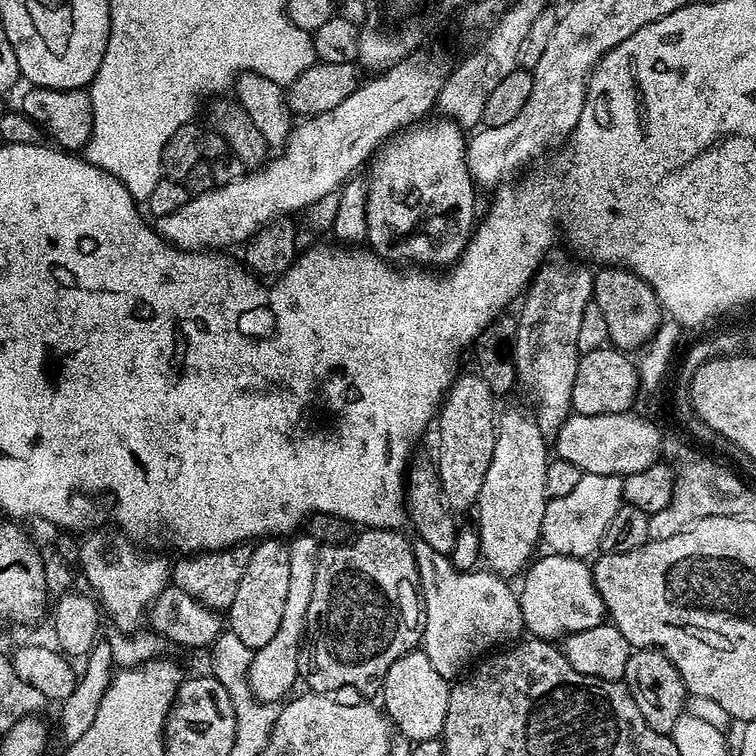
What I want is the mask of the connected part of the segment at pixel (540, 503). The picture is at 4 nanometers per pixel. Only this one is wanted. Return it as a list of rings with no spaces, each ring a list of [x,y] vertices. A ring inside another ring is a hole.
[[[512,408],[509,412],[499,413],[490,470],[486,470],[486,478],[482,478],[482,490],[475,502],[474,513],[476,512],[475,523],[478,525],[483,563],[488,563],[485,565],[500,577],[512,578],[515,572],[521,573],[533,559],[532,551],[536,544],[541,543],[542,518],[550,499],[546,494],[546,466],[549,459],[549,441],[542,434],[531,411],[523,412],[520,408]]]

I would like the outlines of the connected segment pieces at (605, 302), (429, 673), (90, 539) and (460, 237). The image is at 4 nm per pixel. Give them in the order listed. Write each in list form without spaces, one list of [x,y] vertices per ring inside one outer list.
[[[604,266],[599,271],[592,278],[592,303],[598,306],[598,310],[602,310],[602,315],[606,318],[608,344],[625,354],[635,353],[658,330],[665,319],[665,309],[661,308],[660,299],[647,282],[638,278],[638,274],[629,268]]]
[[[423,650],[407,652],[386,670],[382,681],[383,711],[401,737],[411,742],[435,740],[444,730],[449,687],[449,681],[434,670]]]
[[[119,531],[92,532],[80,544],[80,568],[88,579],[91,595],[98,601],[103,615],[117,624],[119,631],[131,633],[145,619],[149,607],[156,601],[156,596],[170,584],[170,560],[156,552],[139,552],[137,545]]]
[[[430,119],[388,137],[370,160],[372,177],[367,177],[365,198],[366,240],[381,260],[451,266],[466,251],[468,237],[473,235],[476,194],[466,162],[465,129],[452,119]]]

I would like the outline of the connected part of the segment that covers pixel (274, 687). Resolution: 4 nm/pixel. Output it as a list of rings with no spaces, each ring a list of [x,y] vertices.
[[[307,534],[293,535],[287,541],[287,545],[290,558],[290,586],[286,593],[286,606],[282,610],[282,626],[278,626],[278,634],[274,634],[274,638],[270,638],[266,646],[253,651],[248,672],[250,690],[256,699],[273,705],[283,701],[293,691],[292,683],[297,683],[300,674],[300,645],[304,643],[308,631],[308,611],[314,598],[316,557],[320,555],[322,547],[321,541]]]

